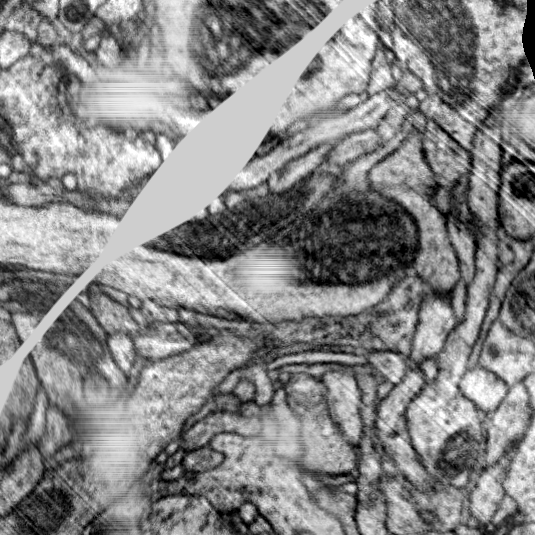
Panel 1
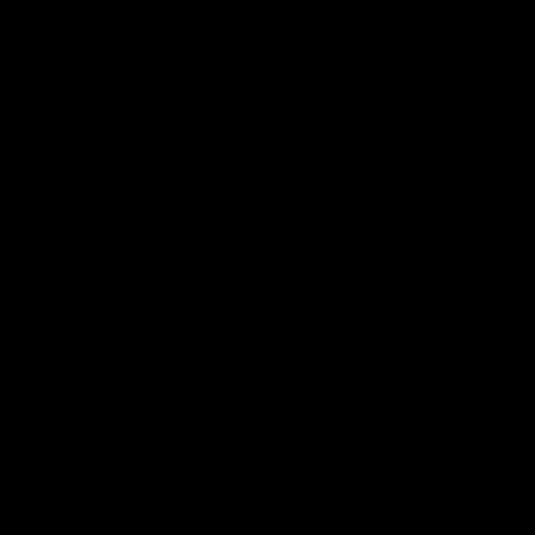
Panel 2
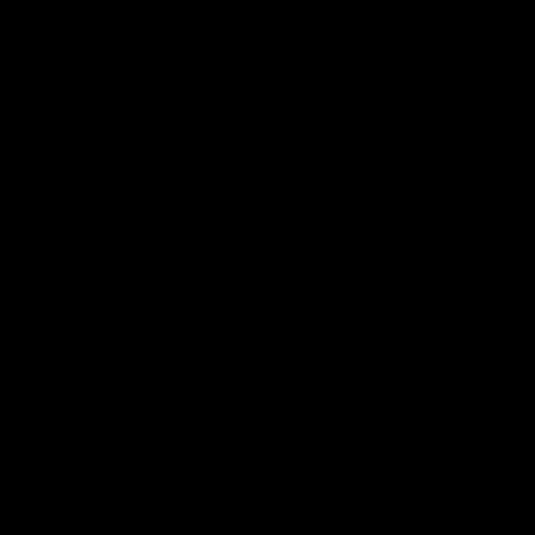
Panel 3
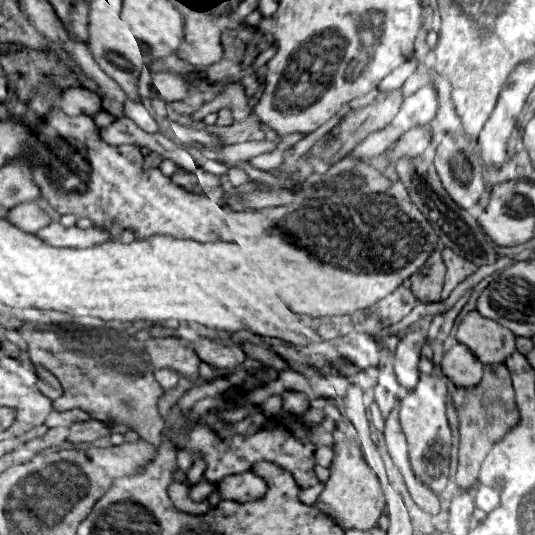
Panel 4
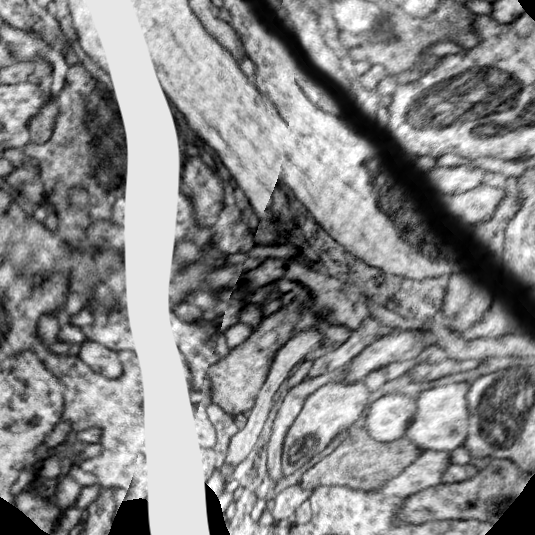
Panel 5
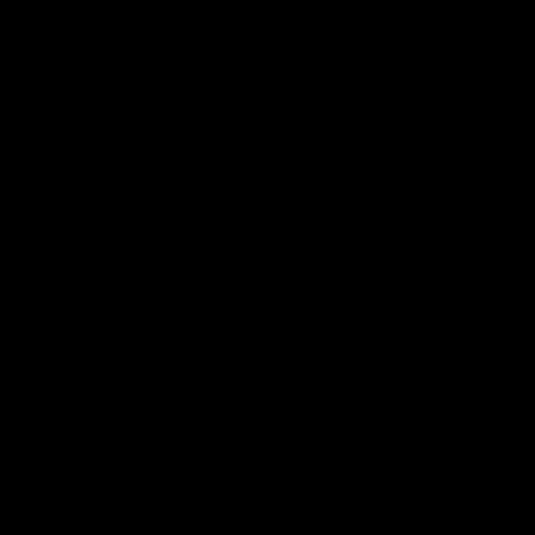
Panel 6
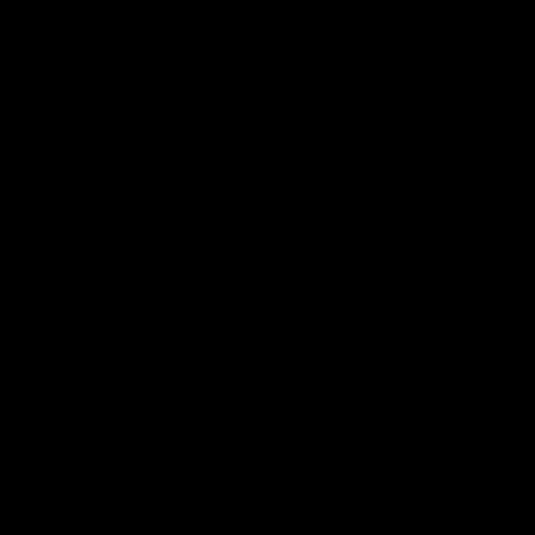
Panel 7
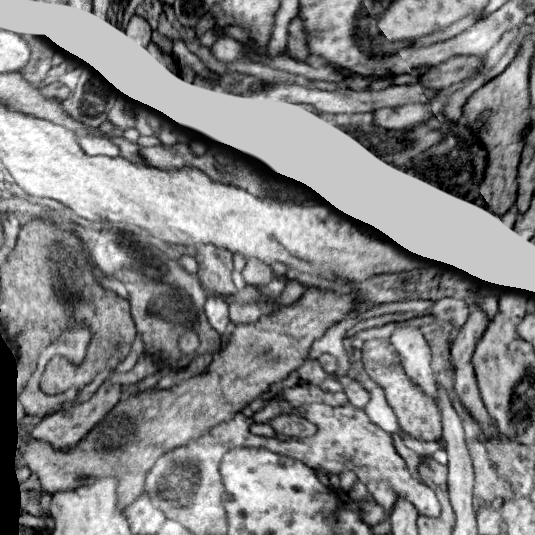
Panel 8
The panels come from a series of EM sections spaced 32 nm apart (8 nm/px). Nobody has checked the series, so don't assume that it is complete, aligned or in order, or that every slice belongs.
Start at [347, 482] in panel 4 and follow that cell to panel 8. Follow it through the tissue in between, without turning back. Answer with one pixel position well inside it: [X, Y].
[417, 417]

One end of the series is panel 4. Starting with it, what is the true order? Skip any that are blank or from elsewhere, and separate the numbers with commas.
4, 5, 1, 8

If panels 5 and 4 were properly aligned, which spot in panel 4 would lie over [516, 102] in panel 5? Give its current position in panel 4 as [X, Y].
[347, 36]

